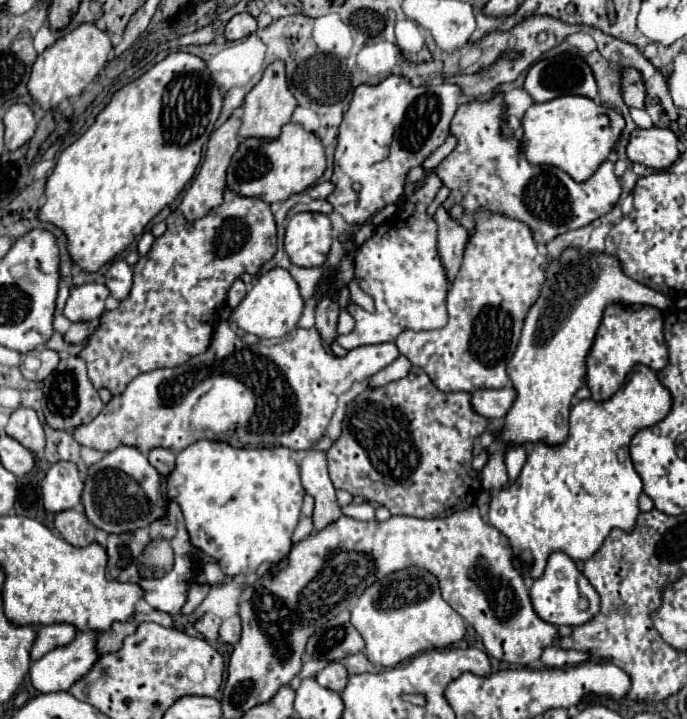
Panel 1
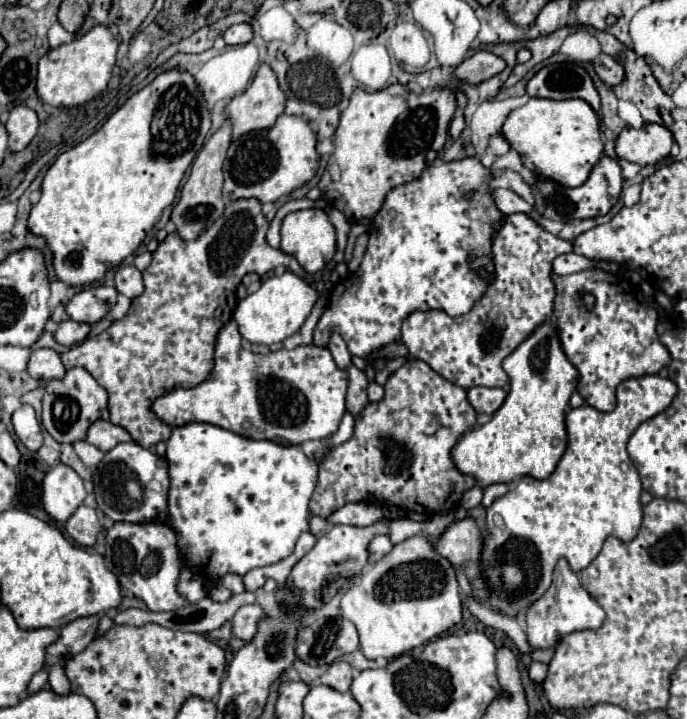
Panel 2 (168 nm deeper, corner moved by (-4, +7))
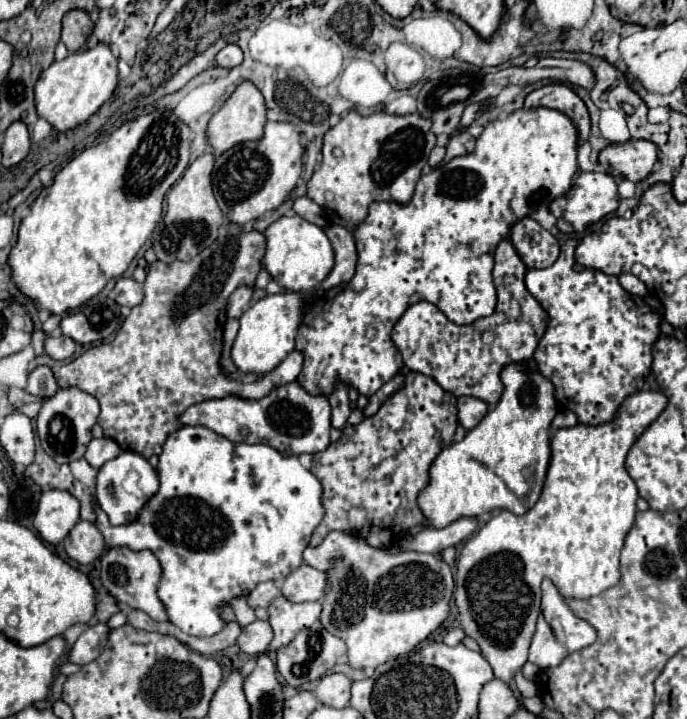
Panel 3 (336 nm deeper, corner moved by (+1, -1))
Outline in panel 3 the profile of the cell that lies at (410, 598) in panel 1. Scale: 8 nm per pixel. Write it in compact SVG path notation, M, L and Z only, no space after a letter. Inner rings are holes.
M331 531L319 547L307 547L303 551L303 561L327 573L327 589L319 621L329 633L341 637L347 643L347 659L353 669L375 669L393 657L411 653L449 615L449 603L453 595L453 573L451 567L435 555L417 551L385 553L383 549L369 547L359 537Z

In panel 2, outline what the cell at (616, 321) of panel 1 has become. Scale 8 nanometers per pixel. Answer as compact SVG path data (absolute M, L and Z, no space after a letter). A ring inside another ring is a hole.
M602 269L580 271L572 275L554 275L556 299L554 313L558 317L560 341L570 363L580 371L578 393L598 411L610 411L616 405L616 387L620 381L658 373L670 365L670 353L658 341L656 323L658 311L650 307L638 285L632 285L622 275L612 275ZM580 291L590 291L596 297L594 309L588 313L580 305Z

